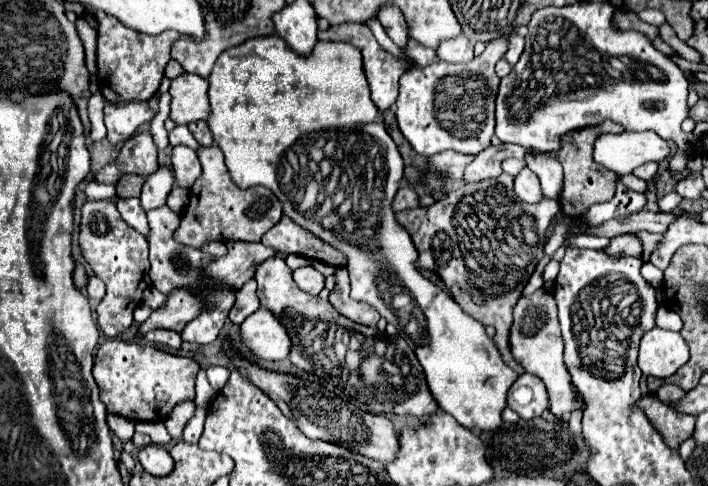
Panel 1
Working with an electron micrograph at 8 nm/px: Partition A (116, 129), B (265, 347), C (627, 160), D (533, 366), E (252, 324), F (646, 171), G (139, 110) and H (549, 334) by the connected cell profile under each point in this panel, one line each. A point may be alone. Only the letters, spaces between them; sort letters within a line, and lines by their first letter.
A G
B E
C
D H
F

